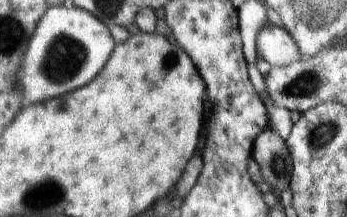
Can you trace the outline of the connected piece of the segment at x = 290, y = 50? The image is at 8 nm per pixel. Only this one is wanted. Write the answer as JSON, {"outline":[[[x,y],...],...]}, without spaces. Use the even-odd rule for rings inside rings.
{"outline":[[[271,22],[258,34],[256,48],[257,53],[271,66],[286,66],[303,58],[291,34]]]}

